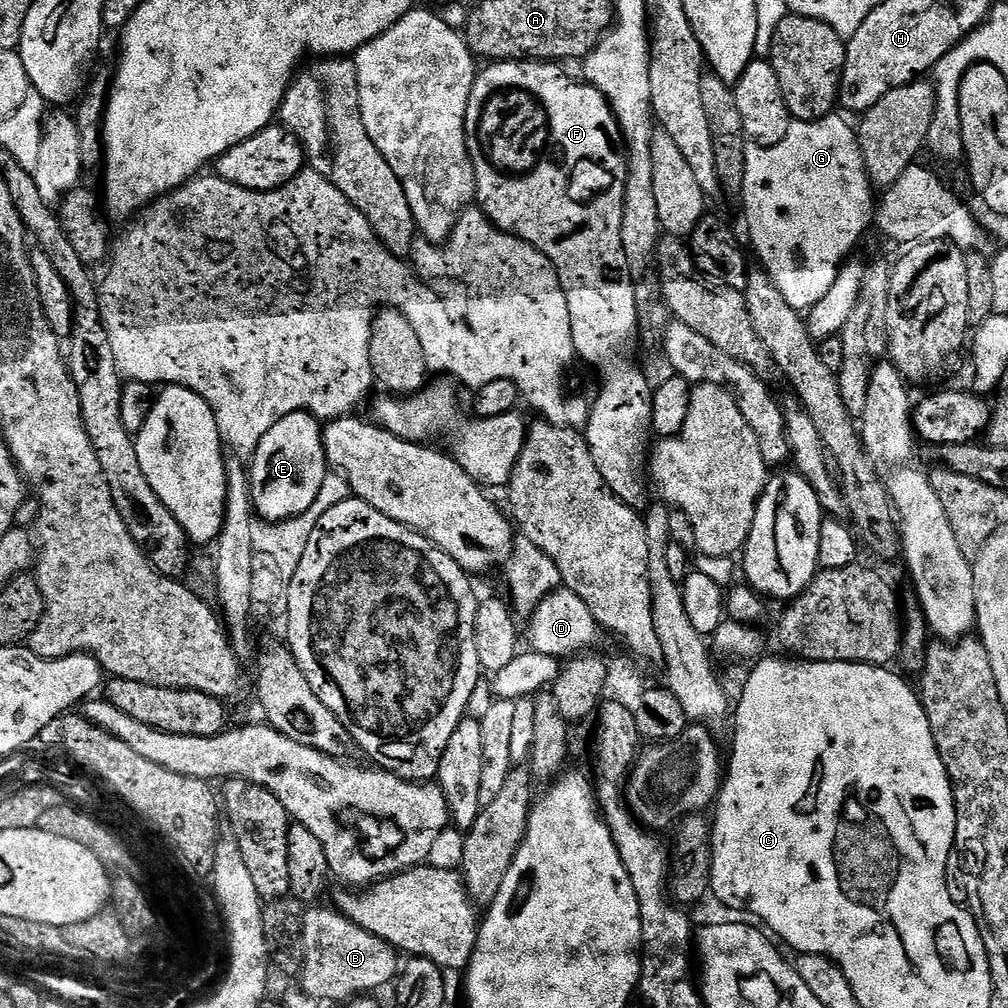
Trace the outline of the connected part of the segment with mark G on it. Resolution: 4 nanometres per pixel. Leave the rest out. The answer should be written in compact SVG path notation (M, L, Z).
M833 114L822 118L821 120L810 120L807 122L796 122L793 123L789 134L786 135L786 138L783 138L782 142L779 142L778 145L770 146L769 148L764 148L762 145L756 143L749 143L746 147L746 170L744 171L744 186L742 189L742 197L744 196L744 216L748 219L748 232L752 235L752 248L754 251L760 255L759 263L762 265L765 272L767 272L768 277L774 282L774 286L778 286L778 290L782 290L782 298L786 298L786 302L790 302L790 306L794 306L794 310L798 313L804 314L807 313L812 307L818 302L822 302L822 298L826 298L826 294L830 294L830 286L834 286L834 278L838 278L842 265L849 259L848 256L852 252L852 247L860 240L860 235L868 228L868 223L871 225L874 220L874 202L872 206L872 190L874 191L874 184L871 179L869 179L867 166L864 165L864 156L863 150L860 149L860 140L857 136L857 129L855 127L847 124L846 121L840 117L840 114Z

